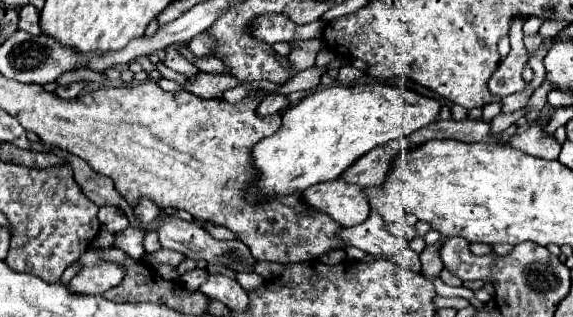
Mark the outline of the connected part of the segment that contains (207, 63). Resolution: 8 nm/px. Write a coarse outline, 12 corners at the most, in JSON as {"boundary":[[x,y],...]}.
{"boundary":[[217,57],[195,61],[199,71],[227,75],[225,63]]}

